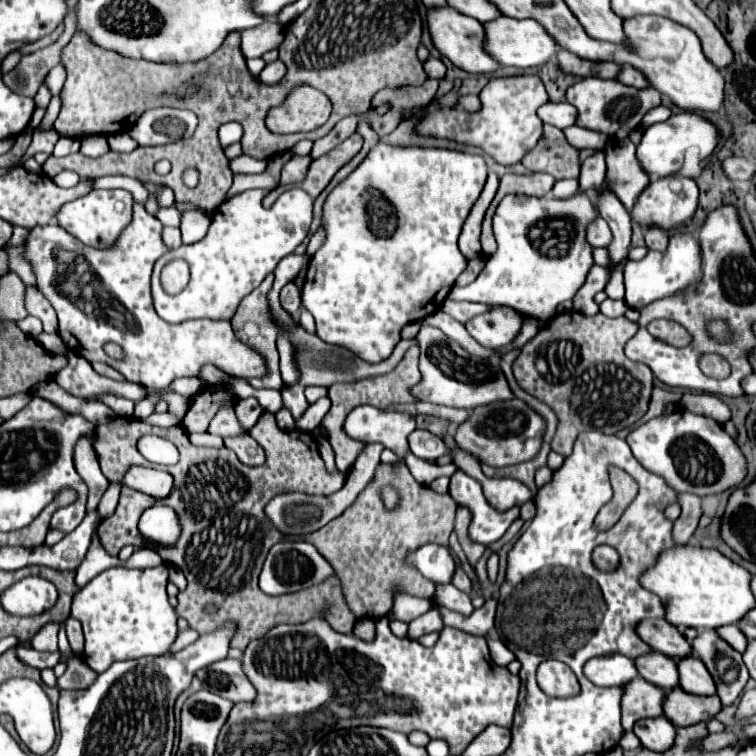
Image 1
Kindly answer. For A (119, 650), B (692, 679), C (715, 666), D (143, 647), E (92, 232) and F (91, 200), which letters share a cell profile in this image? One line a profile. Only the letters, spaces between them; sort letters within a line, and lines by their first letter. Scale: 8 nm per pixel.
A D
B
C
E F

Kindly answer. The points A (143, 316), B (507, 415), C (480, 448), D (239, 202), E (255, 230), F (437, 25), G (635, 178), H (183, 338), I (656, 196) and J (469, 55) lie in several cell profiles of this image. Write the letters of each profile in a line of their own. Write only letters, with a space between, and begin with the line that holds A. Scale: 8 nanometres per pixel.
A H
B C
D E
F J
G
I

